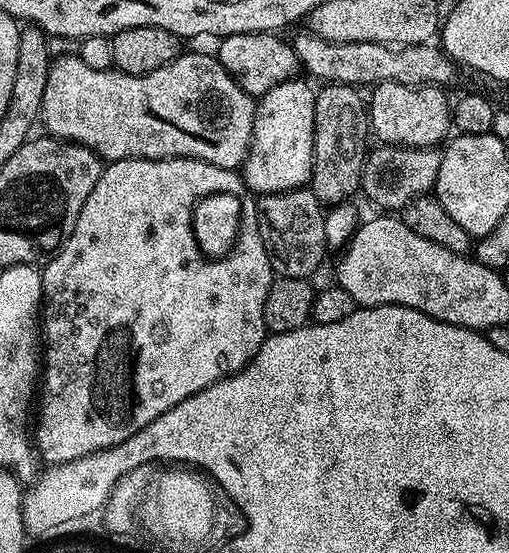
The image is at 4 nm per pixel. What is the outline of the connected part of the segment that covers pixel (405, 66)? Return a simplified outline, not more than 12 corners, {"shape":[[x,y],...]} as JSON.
{"shape":[[290,37],[319,82],[447,86],[457,65],[430,44]]}

